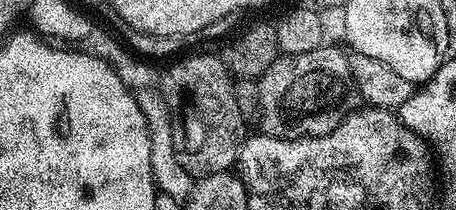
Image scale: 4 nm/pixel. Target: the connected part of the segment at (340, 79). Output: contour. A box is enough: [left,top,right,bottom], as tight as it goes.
[259,43,362,141]

